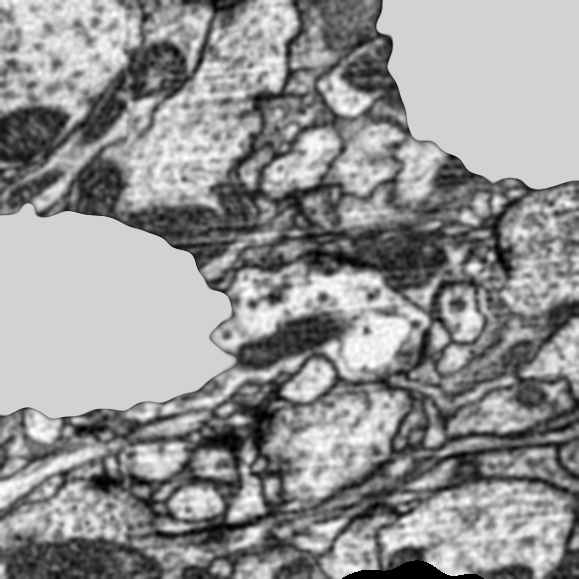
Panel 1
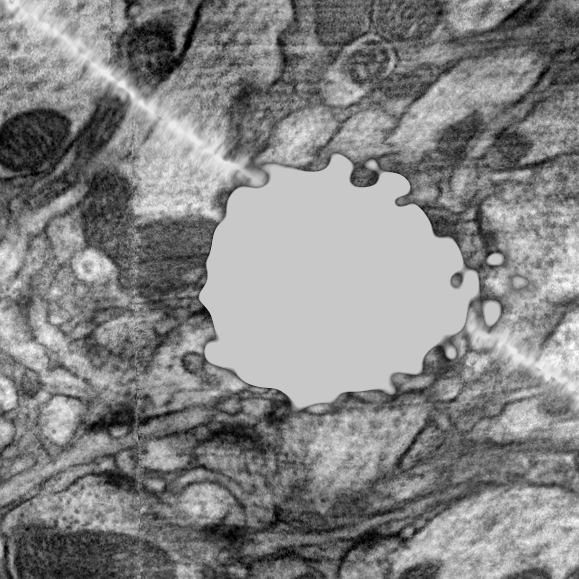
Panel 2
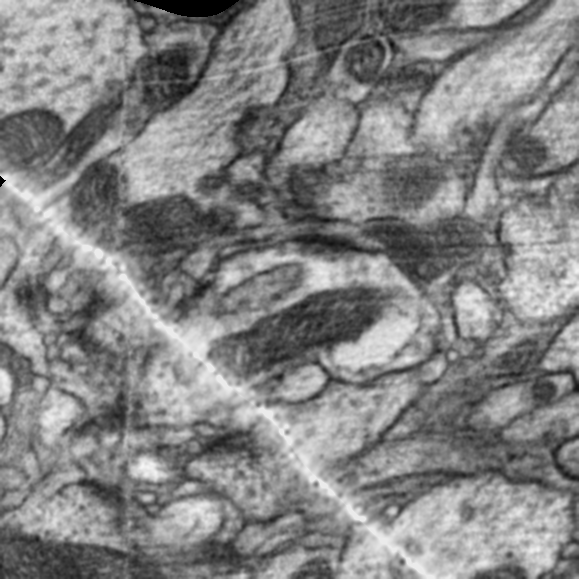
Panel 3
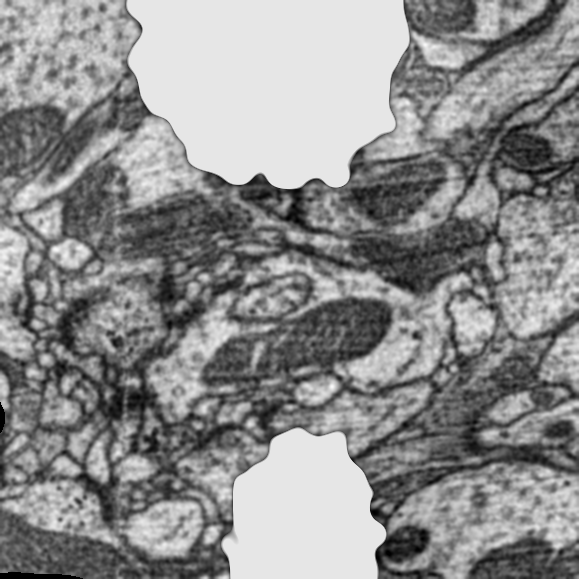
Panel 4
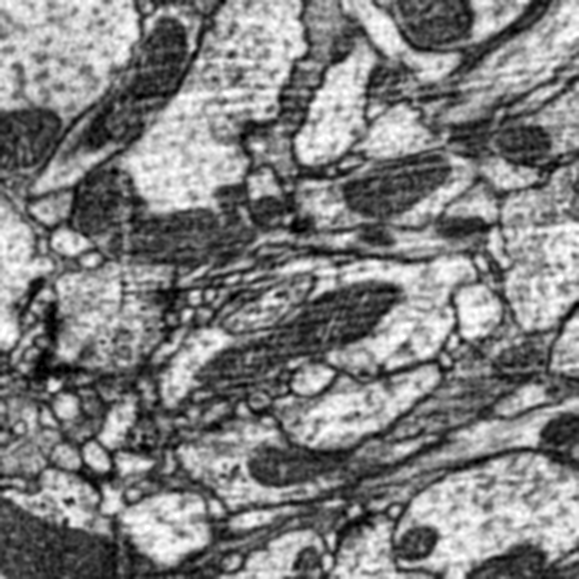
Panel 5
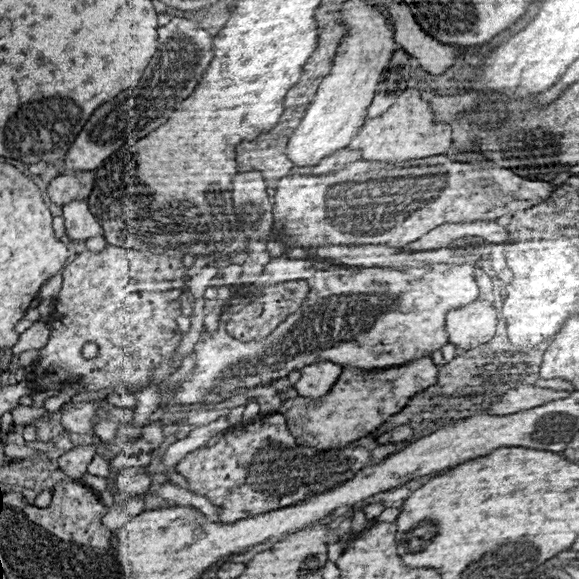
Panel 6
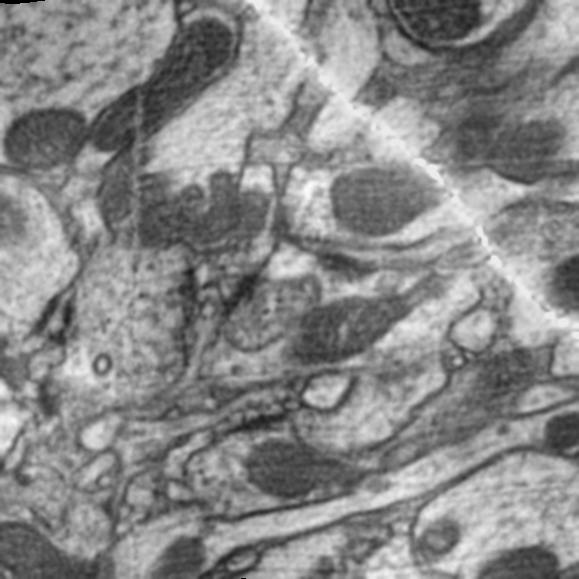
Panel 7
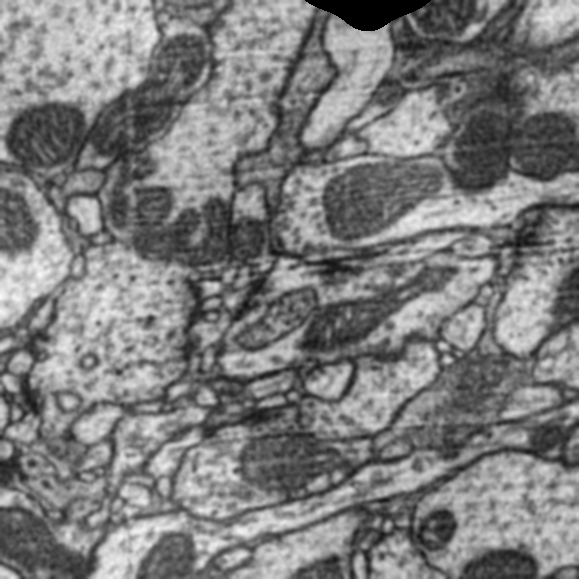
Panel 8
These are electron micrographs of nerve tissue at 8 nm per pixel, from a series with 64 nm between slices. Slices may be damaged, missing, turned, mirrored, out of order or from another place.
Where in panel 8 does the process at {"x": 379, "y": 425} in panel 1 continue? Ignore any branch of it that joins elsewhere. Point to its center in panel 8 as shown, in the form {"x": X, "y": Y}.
{"x": 381, "y": 387}

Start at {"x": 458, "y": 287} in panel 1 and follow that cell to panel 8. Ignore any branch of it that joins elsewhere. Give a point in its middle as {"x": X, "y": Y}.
{"x": 463, "y": 331}

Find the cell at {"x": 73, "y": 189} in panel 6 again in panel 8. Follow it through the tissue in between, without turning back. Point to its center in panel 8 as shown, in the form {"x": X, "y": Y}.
{"x": 87, "y": 181}

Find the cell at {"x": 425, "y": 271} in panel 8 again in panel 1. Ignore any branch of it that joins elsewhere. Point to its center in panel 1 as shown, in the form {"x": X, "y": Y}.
{"x": 271, "y": 322}

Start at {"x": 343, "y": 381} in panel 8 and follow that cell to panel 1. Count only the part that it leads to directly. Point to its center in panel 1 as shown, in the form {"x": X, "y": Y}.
{"x": 313, "y": 382}

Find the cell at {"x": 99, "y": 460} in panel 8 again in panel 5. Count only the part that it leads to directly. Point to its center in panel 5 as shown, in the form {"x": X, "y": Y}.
{"x": 67, "y": 456}

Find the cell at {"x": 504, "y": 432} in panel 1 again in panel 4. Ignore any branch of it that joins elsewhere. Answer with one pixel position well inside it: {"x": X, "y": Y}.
{"x": 506, "y": 409}

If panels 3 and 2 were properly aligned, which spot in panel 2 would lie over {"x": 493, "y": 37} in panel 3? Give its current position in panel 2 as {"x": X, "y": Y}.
{"x": 486, "y": 41}

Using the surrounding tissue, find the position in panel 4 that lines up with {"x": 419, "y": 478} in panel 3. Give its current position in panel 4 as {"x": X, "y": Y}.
{"x": 421, "y": 475}

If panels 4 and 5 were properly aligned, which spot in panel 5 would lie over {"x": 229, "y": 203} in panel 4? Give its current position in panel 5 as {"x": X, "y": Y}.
{"x": 241, "y": 220}

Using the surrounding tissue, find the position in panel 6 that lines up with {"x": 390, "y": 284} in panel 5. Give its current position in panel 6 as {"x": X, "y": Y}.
{"x": 378, "y": 294}

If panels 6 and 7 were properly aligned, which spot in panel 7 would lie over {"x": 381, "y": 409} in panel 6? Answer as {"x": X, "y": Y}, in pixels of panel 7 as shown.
{"x": 394, "y": 422}

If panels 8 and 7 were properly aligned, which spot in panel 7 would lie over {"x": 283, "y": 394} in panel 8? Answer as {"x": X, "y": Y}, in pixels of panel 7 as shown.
{"x": 281, "y": 403}

